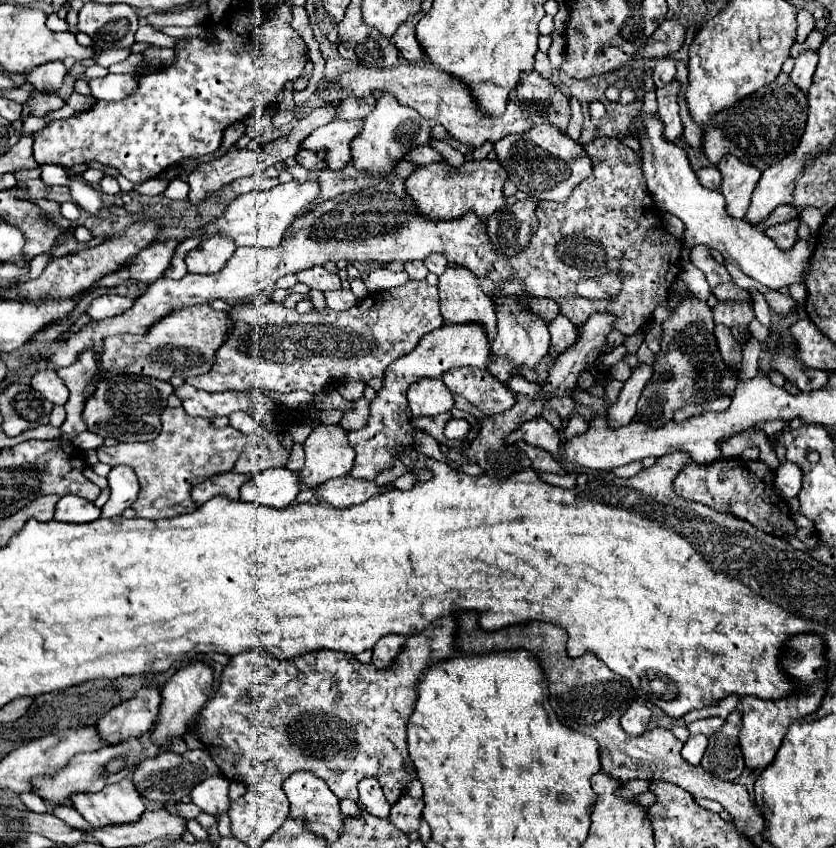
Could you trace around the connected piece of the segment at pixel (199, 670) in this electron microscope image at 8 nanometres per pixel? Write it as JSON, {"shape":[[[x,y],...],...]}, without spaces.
{"shape":[[[194,659],[190,665],[182,665],[182,669],[176,669],[176,673],[166,681],[162,687],[164,703],[160,707],[158,721],[154,725],[154,737],[152,741],[158,745],[160,751],[166,751],[170,737],[182,737],[188,731],[188,723],[194,719],[194,715],[200,713],[204,703],[208,701],[214,685],[214,669],[204,659]]]}

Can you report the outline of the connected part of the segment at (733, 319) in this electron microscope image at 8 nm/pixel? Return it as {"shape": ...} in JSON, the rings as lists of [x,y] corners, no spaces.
{"shape":[[[718,301],[714,307],[714,321],[722,325],[744,325],[748,327],[754,319],[754,311],[750,303],[744,301]]]}

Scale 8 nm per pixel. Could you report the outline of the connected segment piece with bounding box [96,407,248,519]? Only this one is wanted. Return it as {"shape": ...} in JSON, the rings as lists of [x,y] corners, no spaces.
{"shape":[[[168,407],[162,413],[162,431],[154,441],[146,443],[116,443],[112,447],[100,445],[98,459],[102,463],[130,465],[140,479],[140,493],[134,501],[136,517],[142,519],[168,519],[198,509],[190,497],[190,489],[208,477],[232,471],[234,463],[246,447],[248,435],[234,427],[216,429],[210,419],[190,417],[182,407]]]}

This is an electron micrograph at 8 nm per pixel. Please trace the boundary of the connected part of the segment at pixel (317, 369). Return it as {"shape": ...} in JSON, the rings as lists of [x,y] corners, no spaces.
{"shape":[[[408,281],[406,285],[372,293],[362,303],[354,305],[346,311],[316,311],[312,309],[306,315],[298,315],[296,309],[286,309],[282,303],[266,303],[266,305],[252,305],[244,303],[236,311],[230,311],[234,317],[234,329],[228,335],[228,341],[218,349],[216,361],[206,375],[186,379],[188,385],[204,391],[226,391],[228,385],[232,391],[246,391],[246,389],[268,389],[278,393],[290,393],[296,389],[304,389],[308,393],[322,393],[326,385],[332,381],[368,381],[372,377],[382,379],[386,367],[400,359],[402,355],[410,353],[420,337],[426,333],[440,329],[444,319],[438,311],[438,289],[428,285],[426,281]]]}

